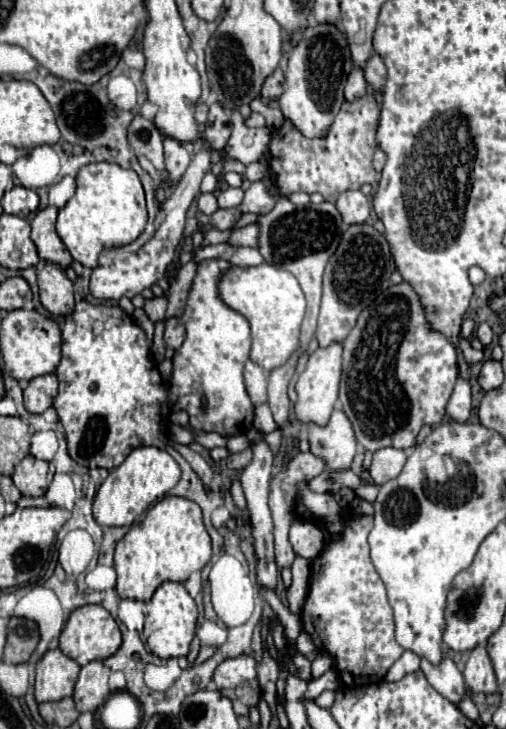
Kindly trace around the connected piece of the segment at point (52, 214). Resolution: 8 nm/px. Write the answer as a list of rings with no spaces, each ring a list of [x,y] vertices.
[[[48,206],[40,210],[32,220],[32,242],[38,248],[38,256],[46,262],[56,264],[58,268],[66,270],[72,264],[72,256],[58,238],[54,224],[56,224],[56,208]]]

